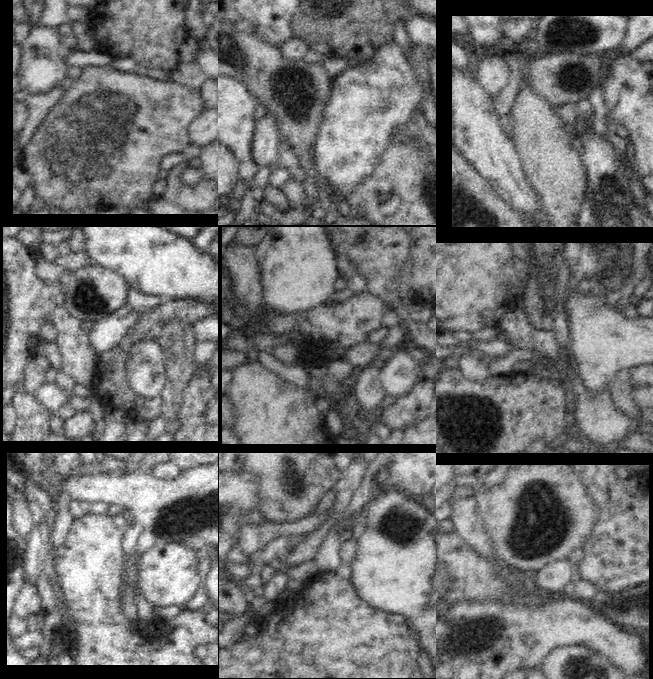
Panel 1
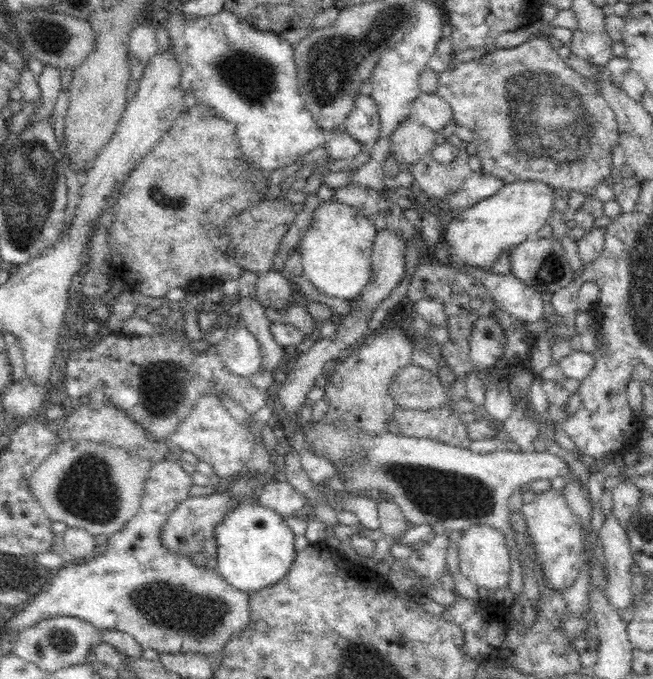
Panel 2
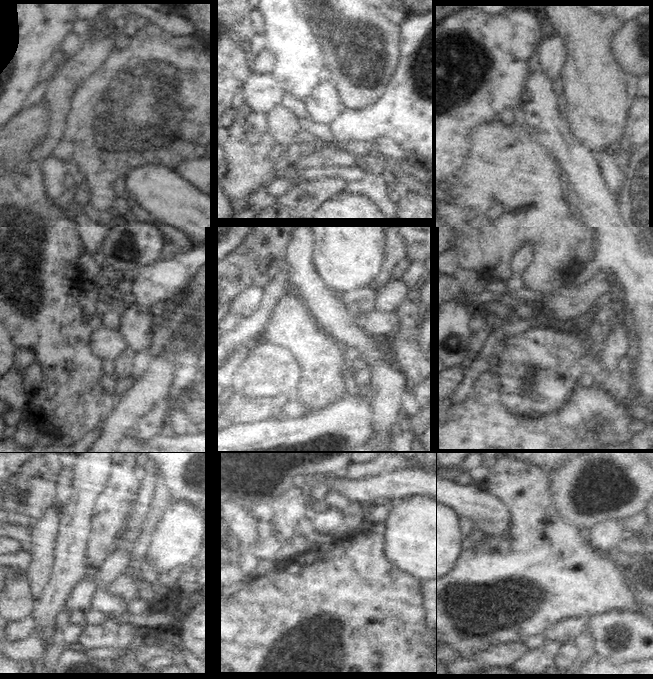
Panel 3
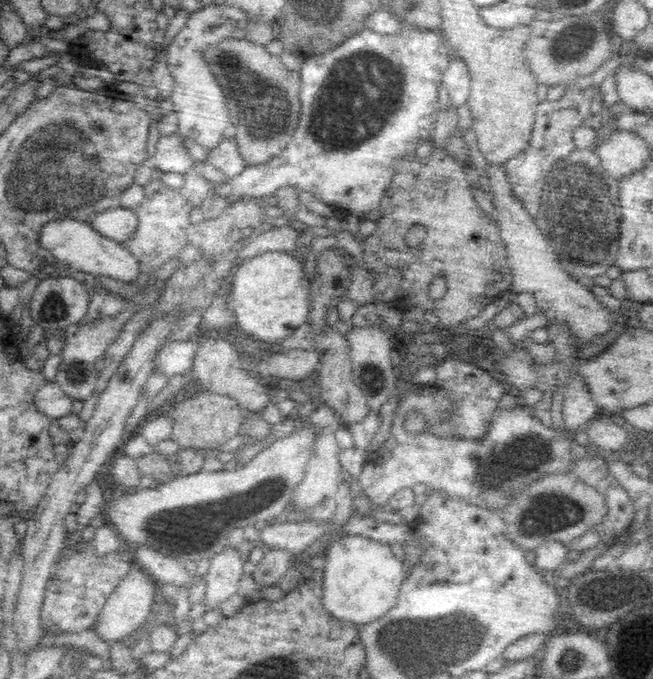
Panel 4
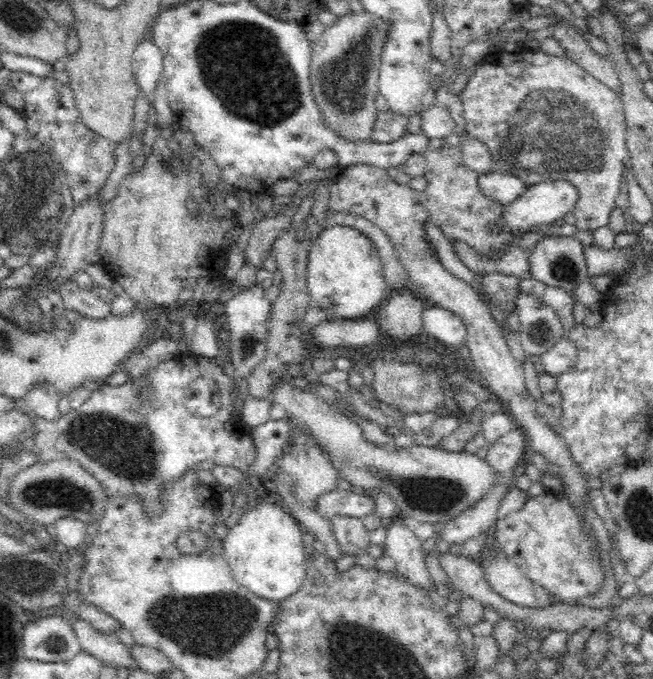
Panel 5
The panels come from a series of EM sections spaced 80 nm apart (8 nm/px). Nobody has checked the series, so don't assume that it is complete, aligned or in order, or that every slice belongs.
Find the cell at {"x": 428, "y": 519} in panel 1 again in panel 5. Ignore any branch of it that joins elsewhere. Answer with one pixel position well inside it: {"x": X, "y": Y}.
{"x": 264, "y": 551}

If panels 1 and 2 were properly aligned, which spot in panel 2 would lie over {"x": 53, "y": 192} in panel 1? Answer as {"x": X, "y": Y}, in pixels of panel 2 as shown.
{"x": 584, "y": 164}

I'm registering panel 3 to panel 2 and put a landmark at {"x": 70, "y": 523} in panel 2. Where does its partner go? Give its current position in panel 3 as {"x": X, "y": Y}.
{"x": 612, "y": 519}

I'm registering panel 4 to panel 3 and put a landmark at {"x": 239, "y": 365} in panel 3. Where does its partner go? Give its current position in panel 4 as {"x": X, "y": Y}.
{"x": 175, "y": 417}

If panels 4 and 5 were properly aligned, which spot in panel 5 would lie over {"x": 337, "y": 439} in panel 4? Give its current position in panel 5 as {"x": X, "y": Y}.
{"x": 281, "y": 411}

